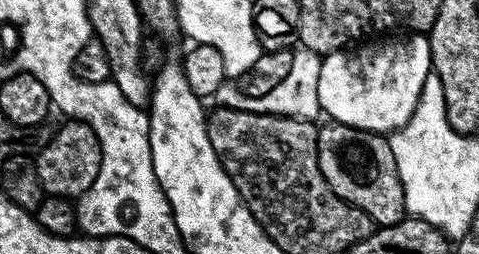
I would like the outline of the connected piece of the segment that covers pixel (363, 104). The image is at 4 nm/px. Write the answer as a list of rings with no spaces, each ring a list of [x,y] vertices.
[[[410,33],[402,38],[406,39],[390,39],[371,47],[359,46],[355,55],[343,49],[323,58],[318,90],[320,105],[333,122],[379,133],[399,131],[408,122],[432,68],[429,38],[422,33]]]

